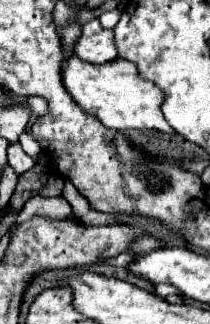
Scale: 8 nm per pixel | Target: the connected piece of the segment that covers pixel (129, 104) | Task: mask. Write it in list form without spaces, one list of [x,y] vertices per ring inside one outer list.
[[[71,55],[63,63],[63,83],[71,93],[71,97],[77,101],[77,105],[81,105],[87,113],[97,115],[99,121],[109,129],[117,129],[117,131],[153,129],[159,133],[175,135],[175,129],[167,125],[161,113],[161,103],[165,101],[165,93],[151,81],[141,79],[137,65],[131,61],[119,59],[113,61],[111,65],[91,65]]]

